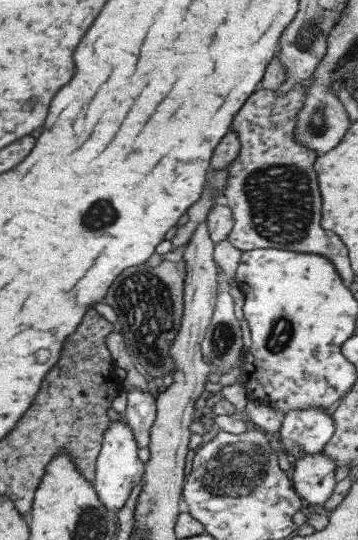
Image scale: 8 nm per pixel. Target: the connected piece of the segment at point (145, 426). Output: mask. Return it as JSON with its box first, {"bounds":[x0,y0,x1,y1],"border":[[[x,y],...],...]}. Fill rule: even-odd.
{"bounds":[123,389,157,448],"border":[[[130,389],[127,395],[127,407],[123,414],[128,428],[134,433],[138,448],[149,446],[150,428],[155,422],[157,401],[154,394],[140,389]]]}

